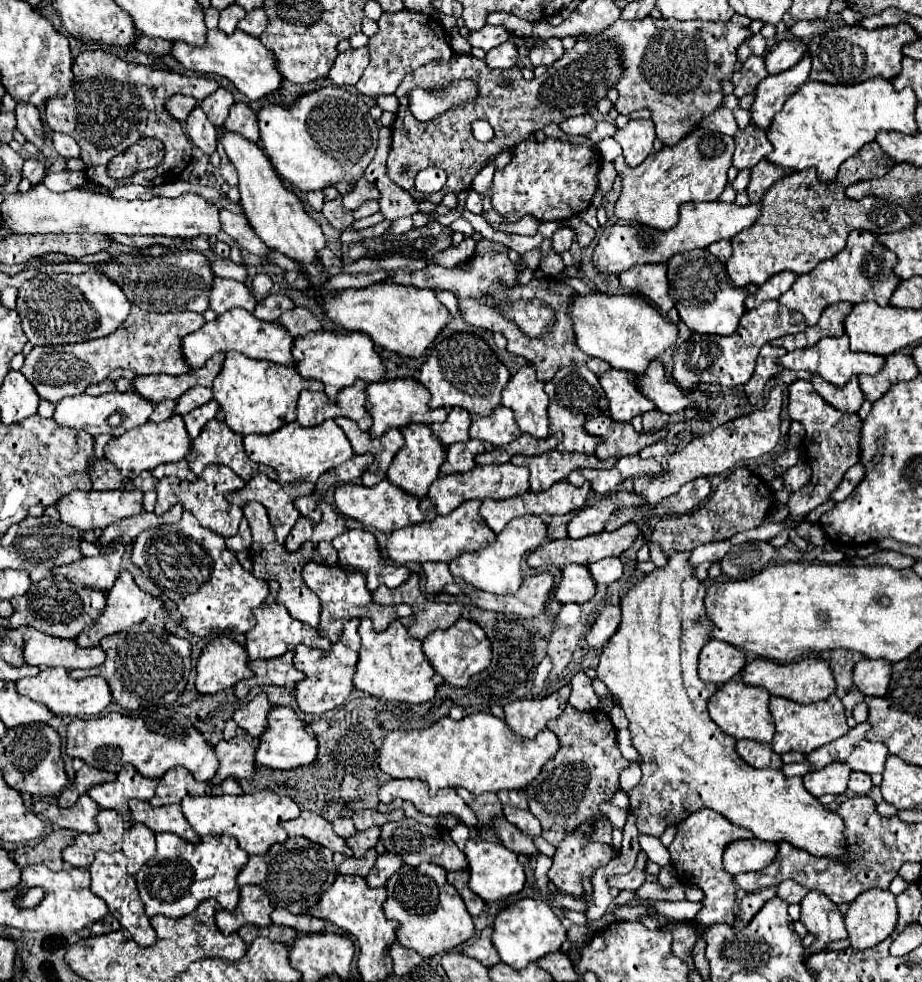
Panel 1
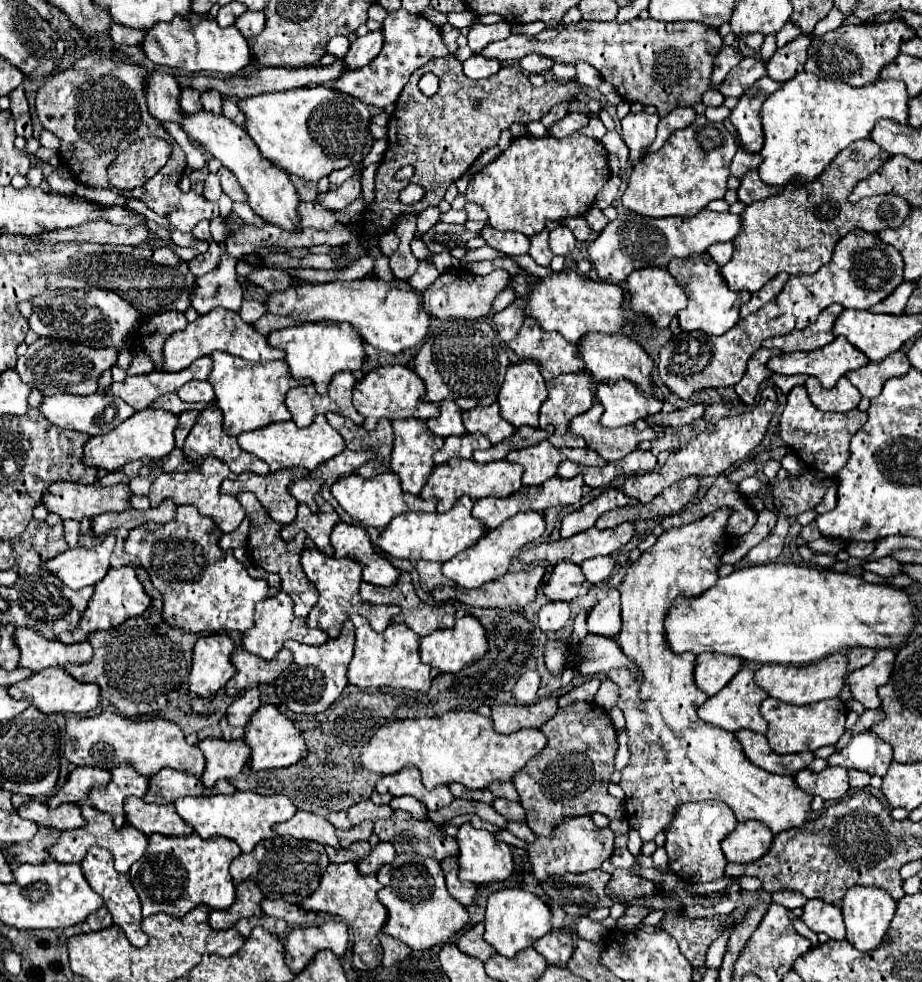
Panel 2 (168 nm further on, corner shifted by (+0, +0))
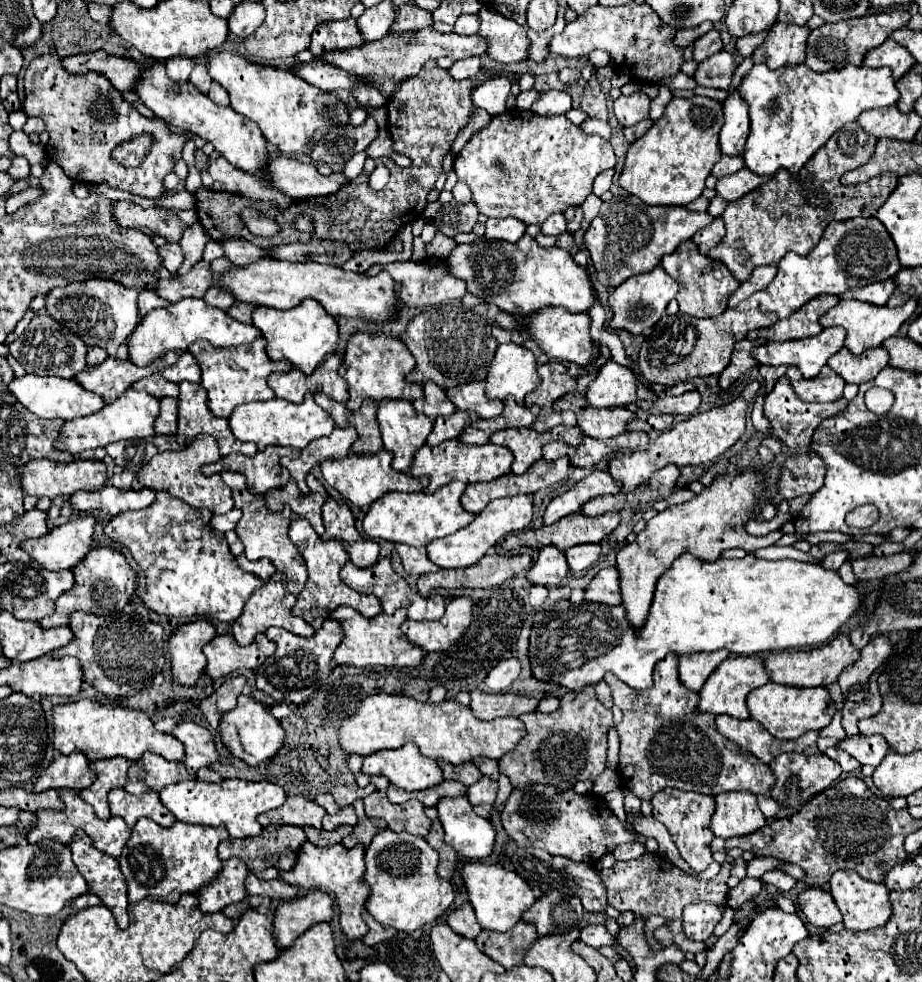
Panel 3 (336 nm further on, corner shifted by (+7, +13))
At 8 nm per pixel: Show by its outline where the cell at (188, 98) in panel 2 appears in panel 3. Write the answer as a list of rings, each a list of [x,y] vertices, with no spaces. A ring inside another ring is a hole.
[[[170,57],[166,59],[166,73],[170,75],[172,81],[188,81],[190,77],[190,71],[194,67],[196,59],[194,57]]]

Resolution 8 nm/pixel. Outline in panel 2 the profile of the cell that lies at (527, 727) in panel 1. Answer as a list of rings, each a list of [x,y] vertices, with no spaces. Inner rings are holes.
[[[545,698],[531,706],[521,704],[493,704],[491,706],[495,730],[501,734],[513,734],[521,728],[541,728],[557,712],[557,698]]]

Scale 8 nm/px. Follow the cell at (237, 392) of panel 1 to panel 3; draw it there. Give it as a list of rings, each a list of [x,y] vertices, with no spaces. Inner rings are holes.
[[[258,337],[252,343],[238,345],[238,347],[214,347],[208,341],[194,341],[188,351],[196,357],[200,369],[202,369],[202,381],[200,385],[206,389],[208,395],[208,409],[216,417],[228,417],[234,407],[250,401],[266,401],[274,397],[274,391],[266,385],[266,377],[270,373],[286,373],[292,369],[290,361],[270,361],[266,355],[266,341]]]

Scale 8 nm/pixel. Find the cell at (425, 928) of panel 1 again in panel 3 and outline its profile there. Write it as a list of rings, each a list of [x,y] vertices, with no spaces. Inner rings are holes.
[[[390,829],[378,831],[372,837],[372,843],[366,847],[364,861],[366,861],[366,873],[364,873],[362,879],[370,887],[370,897],[366,899],[366,909],[382,925],[394,927],[398,931],[412,933],[412,931],[420,929],[422,925],[438,919],[450,907],[450,903],[454,901],[452,885],[448,881],[444,881],[442,877],[438,877],[438,873],[436,873],[436,865],[438,865],[436,849],[432,849],[418,835],[412,835],[412,833],[406,833],[406,831],[394,833]]]

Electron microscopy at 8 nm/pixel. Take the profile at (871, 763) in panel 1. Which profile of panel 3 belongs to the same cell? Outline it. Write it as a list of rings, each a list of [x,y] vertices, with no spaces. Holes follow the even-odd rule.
[[[856,735],[856,737],[850,737],[846,741],[840,741],[838,747],[848,751],[862,765],[872,765],[872,767],[880,765],[880,761],[886,757],[886,753],[890,749],[886,745],[886,739],[878,737],[878,735],[870,735],[870,737]]]

